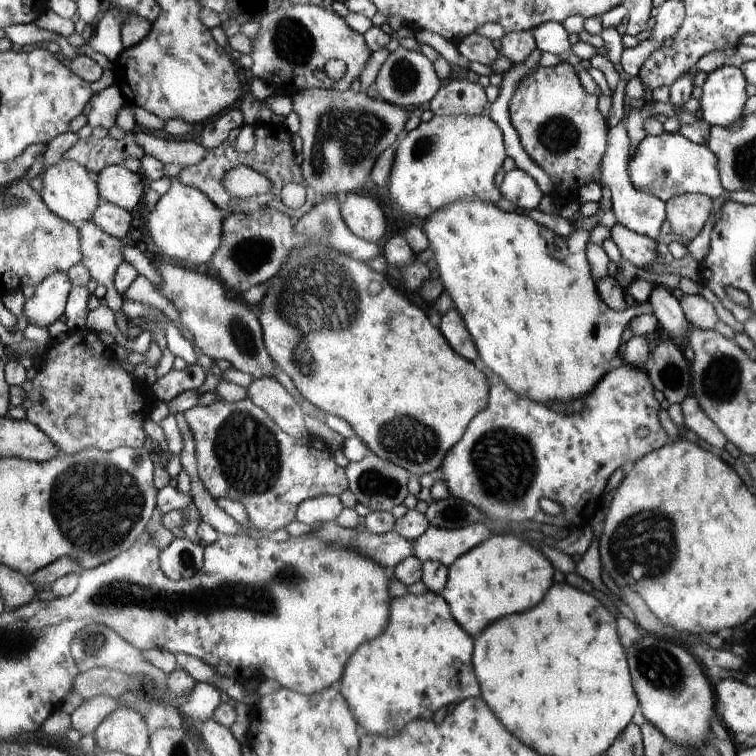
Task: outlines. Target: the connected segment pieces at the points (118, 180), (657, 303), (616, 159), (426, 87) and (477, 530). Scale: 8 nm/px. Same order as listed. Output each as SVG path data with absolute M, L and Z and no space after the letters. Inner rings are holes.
M110 165L93 176L102 199L131 212L145 196L147 180L124 165Z
M655 284L648 300L659 320L659 326L670 333L672 339L682 345L686 344L687 332L694 326L684 316L681 302L673 292L666 290L662 284Z
M623 119L615 127L610 127L607 135L606 152L601 160L599 185L601 187L606 186L606 188L610 190L611 208L614 210L618 223L627 226L634 232L649 236L652 240L656 241L656 238L658 238L658 235L661 233L660 228L662 228L662 222L667 219L665 202L654 195L636 190L634 185L630 182L627 173L627 162L631 140L624 126Z
M398 47L391 52L379 68L375 78L375 85L380 96L387 103L402 107L425 107L434 98L441 87L433 63L421 52L414 52Z
M482 523L459 529L441 529L429 525L428 530L411 541L411 554L421 563L434 561L449 567L459 556L478 546L492 535Z

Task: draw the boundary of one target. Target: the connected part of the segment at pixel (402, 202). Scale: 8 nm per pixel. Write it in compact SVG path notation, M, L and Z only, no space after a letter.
M488 113L457 117L434 115L399 142L393 157L387 180L389 203L385 205L391 205L404 228L412 225L407 217L426 219L456 201L495 203L503 199L495 176L502 172L502 163L507 157L504 136Z

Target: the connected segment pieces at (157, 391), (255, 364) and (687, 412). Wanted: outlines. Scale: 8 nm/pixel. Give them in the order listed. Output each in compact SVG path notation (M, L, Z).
M188 365L184 370L171 369L150 387L156 400L168 404L184 391L202 386L207 373L200 365Z
M160 254L155 255L152 264L161 277L161 285L158 290L175 306L182 326L186 326L190 330L194 345L197 345L198 349L200 348L200 352L209 356L214 362L224 359L230 362L233 368L252 374L255 379L273 377L273 360L263 343L263 330L254 307L247 305L244 300L226 298L224 285L216 277L196 272L196 269L176 266L175 263L172 264L172 261Z
M696 397L685 398L681 402L682 414L684 416L684 424L698 434L702 440L712 444L714 448L725 448L728 439L722 434L722 431L702 410Z

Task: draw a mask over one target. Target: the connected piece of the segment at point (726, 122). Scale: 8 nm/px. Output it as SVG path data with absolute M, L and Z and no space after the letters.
M723 66L707 74L703 84L702 119L711 127L732 127L741 117L748 100L747 80L735 66Z

